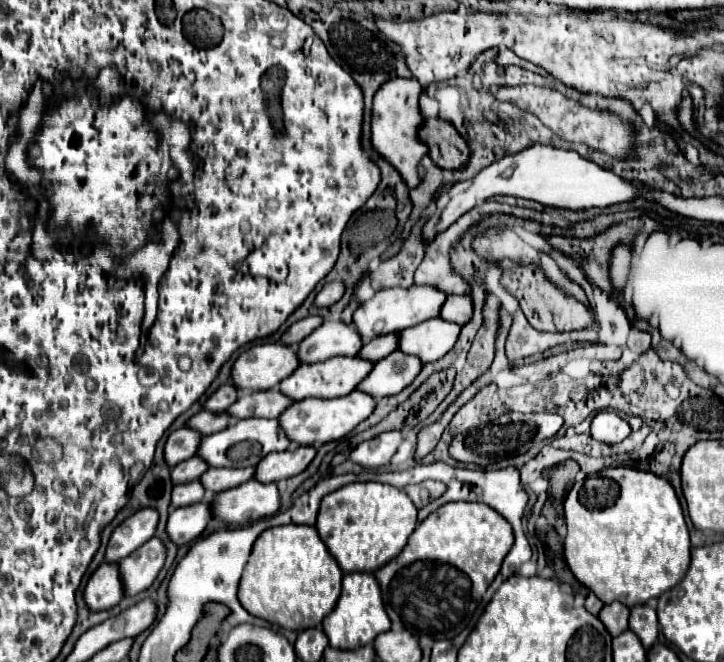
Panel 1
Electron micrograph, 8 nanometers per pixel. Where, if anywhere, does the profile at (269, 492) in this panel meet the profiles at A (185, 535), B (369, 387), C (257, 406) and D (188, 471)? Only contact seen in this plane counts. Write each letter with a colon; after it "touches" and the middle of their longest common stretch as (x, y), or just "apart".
A: touches (210, 508)
B: apart
C: apart
D: apart

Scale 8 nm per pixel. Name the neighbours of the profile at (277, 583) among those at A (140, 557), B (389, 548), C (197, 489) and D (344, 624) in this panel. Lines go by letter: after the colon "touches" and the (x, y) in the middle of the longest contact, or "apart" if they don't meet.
A: apart
B: touches (328, 550)
C: apart
D: touches (336, 602)

